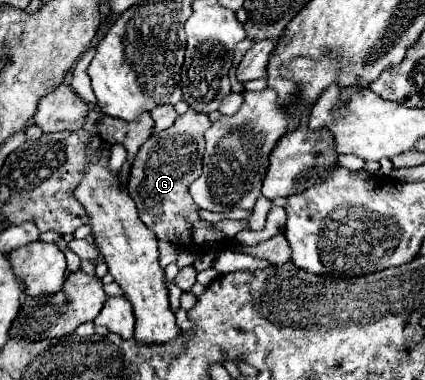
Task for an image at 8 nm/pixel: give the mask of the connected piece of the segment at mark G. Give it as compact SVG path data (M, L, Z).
M190 109L188 113L180 115L170 129L152 135L140 147L140 151L136 153L134 163L130 167L128 191L138 207L138 215L142 219L142 223L154 231L158 241L172 243L172 245L176 245L184 251L192 251L192 253L210 251L210 253L214 253L214 261L226 247L230 247L234 251L242 251L252 257L266 259L274 265L286 263L290 259L290 245L283 233L275 235L264 243L258 243L256 247L242 245L242 249L240 249L240 245L234 243L234 239L224 237L220 231L216 231L216 227L212 223L206 223L204 219L200 219L200 215L198 215L200 207L194 207L188 187L192 181L196 181L202 175L204 133L210 125L212 125L212 121L206 113Z

